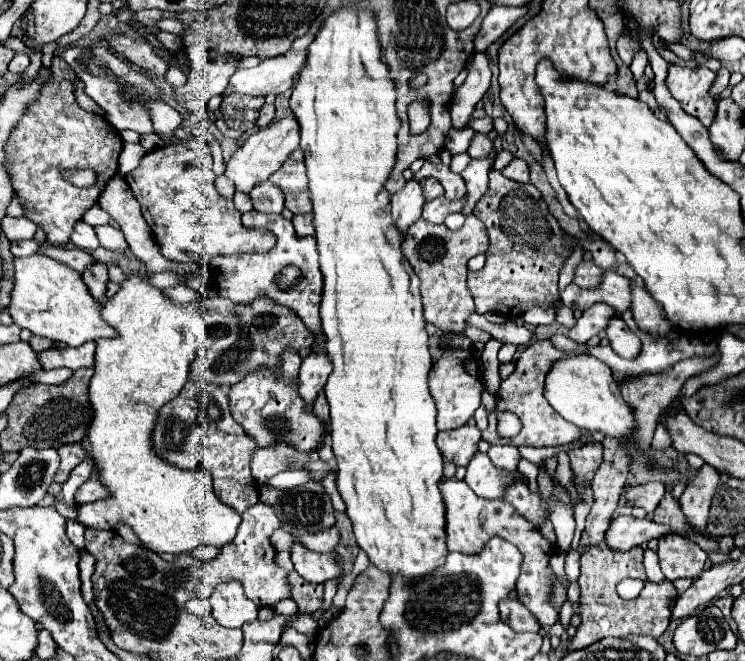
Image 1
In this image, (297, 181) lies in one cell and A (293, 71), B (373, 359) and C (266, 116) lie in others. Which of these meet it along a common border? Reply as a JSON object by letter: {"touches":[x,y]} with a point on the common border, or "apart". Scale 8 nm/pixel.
{"A":"apart","B":{"touches":[307,177]},"C":"apart"}

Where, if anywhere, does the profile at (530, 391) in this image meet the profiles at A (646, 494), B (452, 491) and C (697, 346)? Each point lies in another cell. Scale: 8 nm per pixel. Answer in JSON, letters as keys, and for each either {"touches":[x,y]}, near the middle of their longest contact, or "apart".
{"A":"apart","B":"apart","C":{"touches":[563,349]}}

